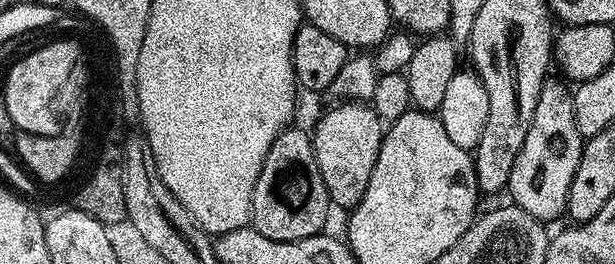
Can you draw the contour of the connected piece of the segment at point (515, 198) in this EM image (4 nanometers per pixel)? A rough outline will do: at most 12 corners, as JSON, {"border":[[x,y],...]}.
{"border":[[546,79],[507,189],[566,215],[583,147],[570,85]]}

